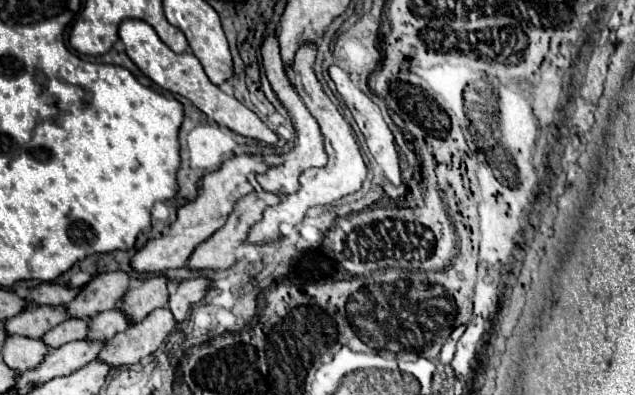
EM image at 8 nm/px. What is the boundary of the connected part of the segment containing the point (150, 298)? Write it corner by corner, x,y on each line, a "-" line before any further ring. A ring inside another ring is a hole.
151,276
147,280
135,280
125,292
119,308
129,318
129,326
135,326
155,308
165,308
167,294
169,292
167,292
165,276

